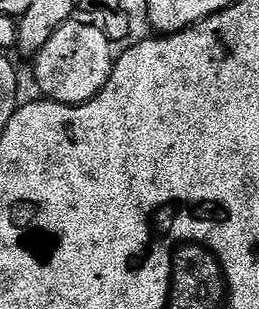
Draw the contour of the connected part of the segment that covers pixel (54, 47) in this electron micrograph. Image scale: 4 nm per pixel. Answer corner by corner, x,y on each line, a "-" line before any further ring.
74,19
59,27
59,31
47,39
47,47
35,54
34,61
37,62
33,65
33,77
41,88
40,96
64,105
82,105
84,101
90,101
111,75
115,60
113,49
114,42
86,21

